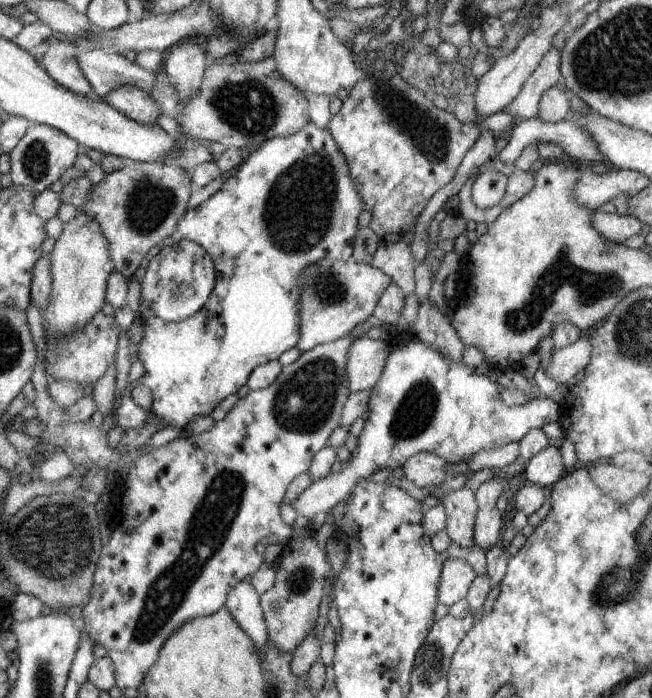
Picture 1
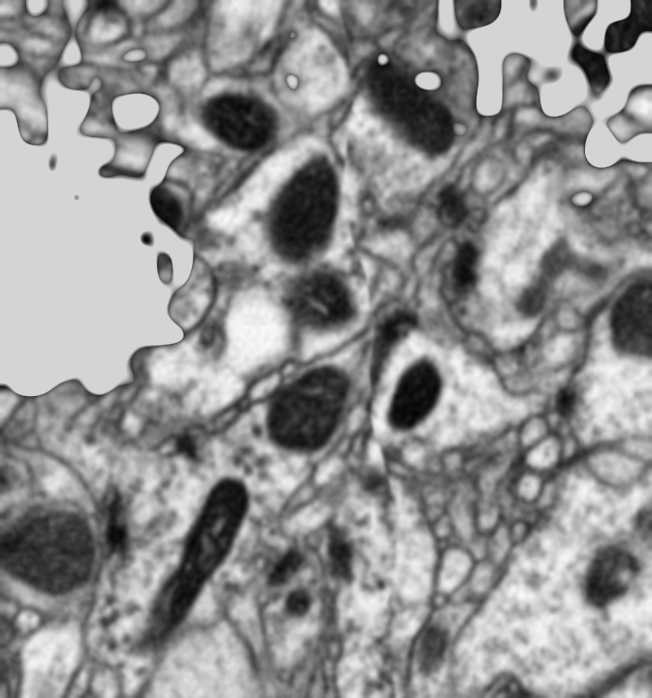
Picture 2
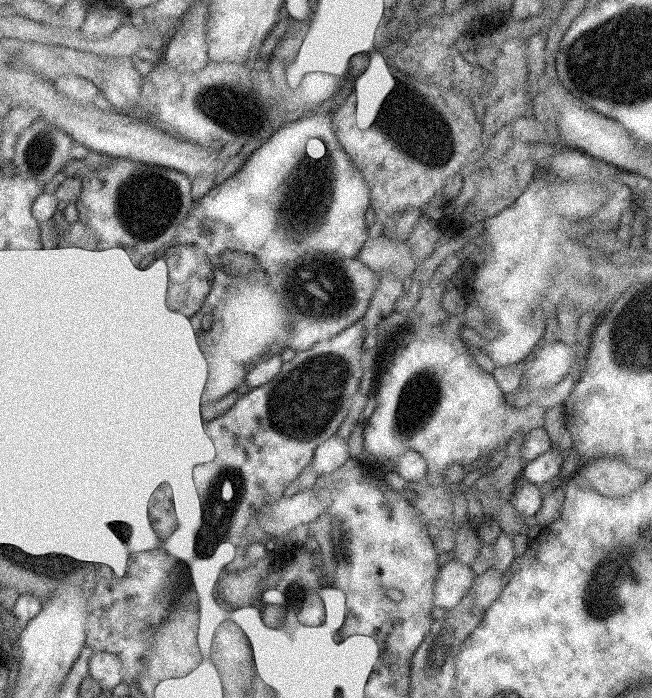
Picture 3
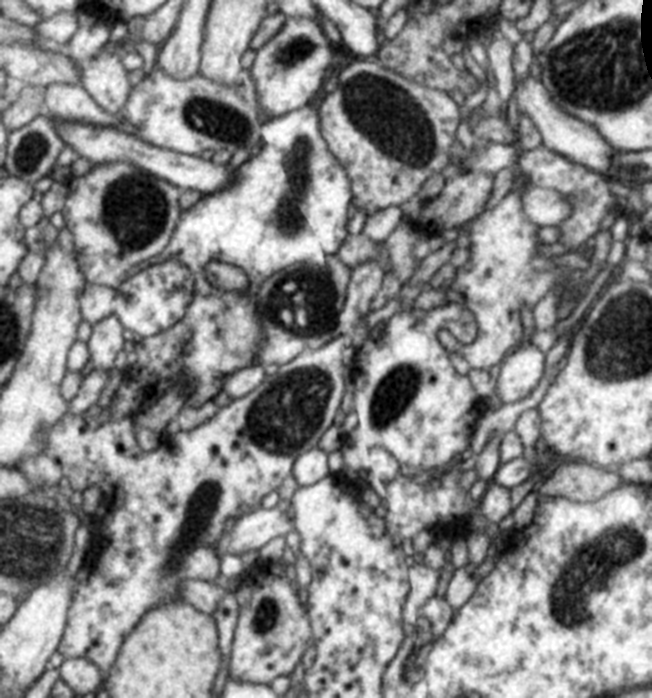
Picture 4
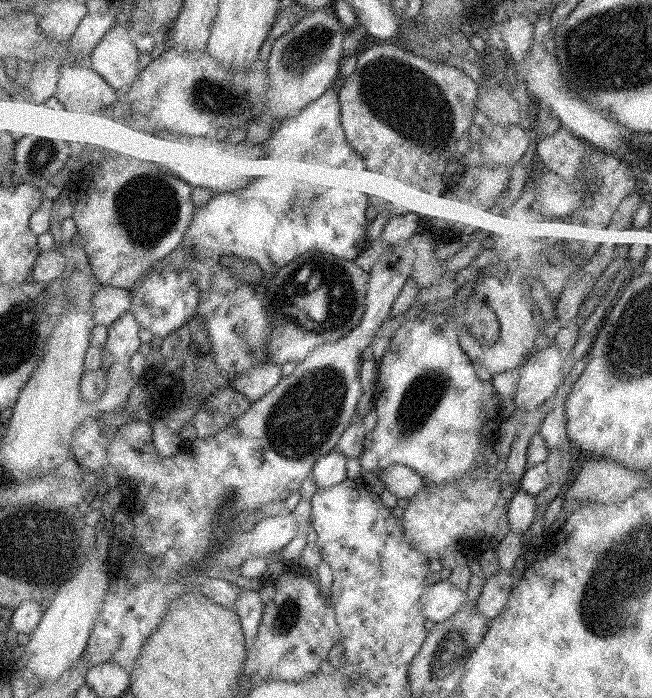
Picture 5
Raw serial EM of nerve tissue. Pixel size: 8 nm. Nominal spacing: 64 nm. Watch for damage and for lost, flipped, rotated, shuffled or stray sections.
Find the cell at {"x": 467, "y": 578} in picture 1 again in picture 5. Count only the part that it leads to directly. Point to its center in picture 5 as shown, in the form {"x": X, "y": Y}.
{"x": 440, "y": 601}

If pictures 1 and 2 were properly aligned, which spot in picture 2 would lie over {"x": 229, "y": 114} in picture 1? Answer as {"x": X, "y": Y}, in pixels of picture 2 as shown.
{"x": 230, "y": 127}

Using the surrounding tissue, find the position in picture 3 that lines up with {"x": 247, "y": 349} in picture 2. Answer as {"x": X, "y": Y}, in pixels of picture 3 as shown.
{"x": 246, "y": 336}

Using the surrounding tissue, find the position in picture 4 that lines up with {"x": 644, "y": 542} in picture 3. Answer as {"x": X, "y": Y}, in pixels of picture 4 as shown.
{"x": 614, "y": 549}

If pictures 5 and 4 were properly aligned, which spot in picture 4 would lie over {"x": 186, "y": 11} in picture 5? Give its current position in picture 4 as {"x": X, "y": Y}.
{"x": 177, "y": 32}

